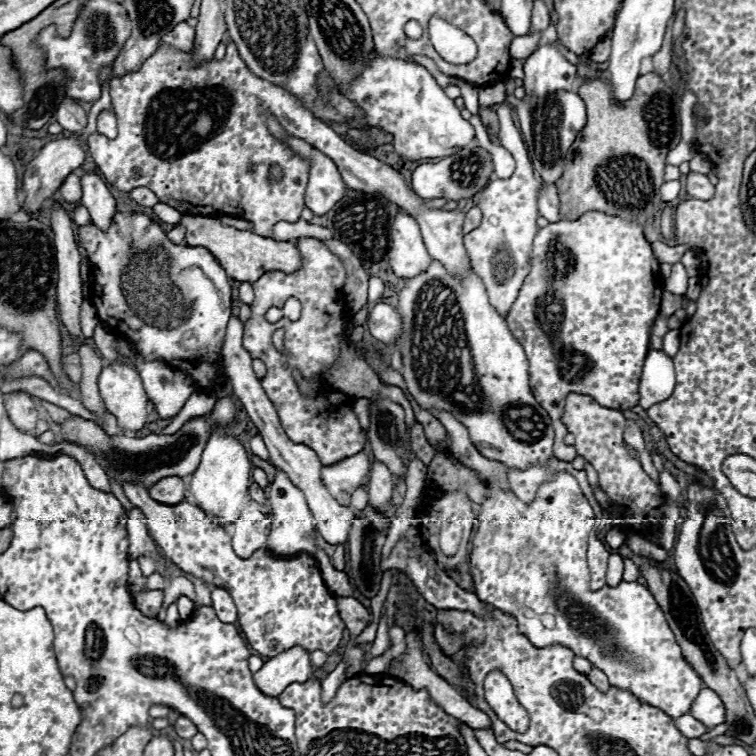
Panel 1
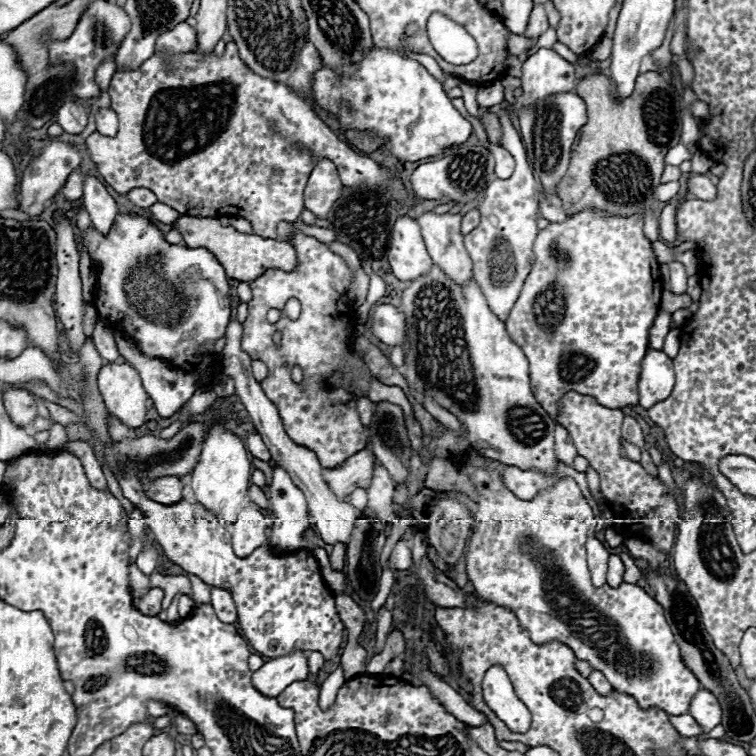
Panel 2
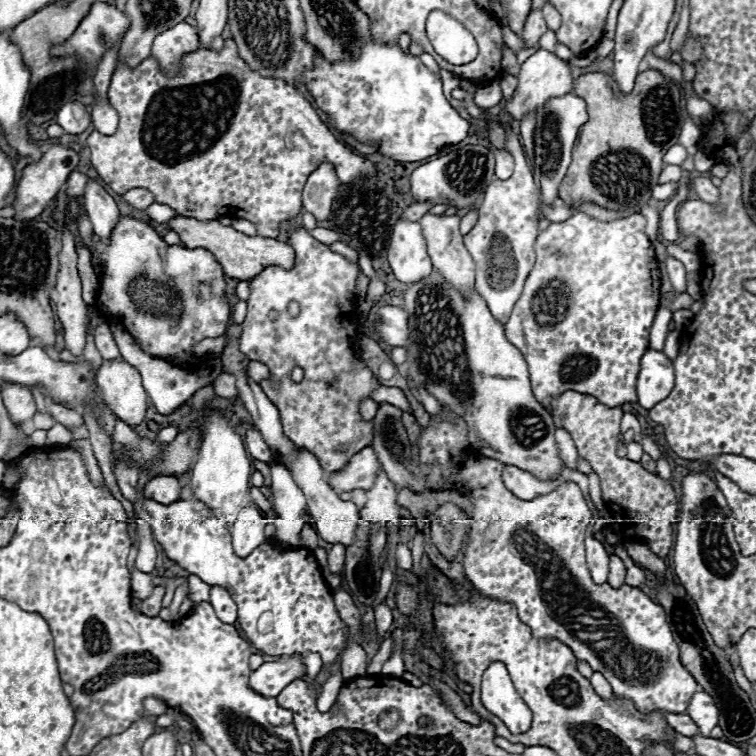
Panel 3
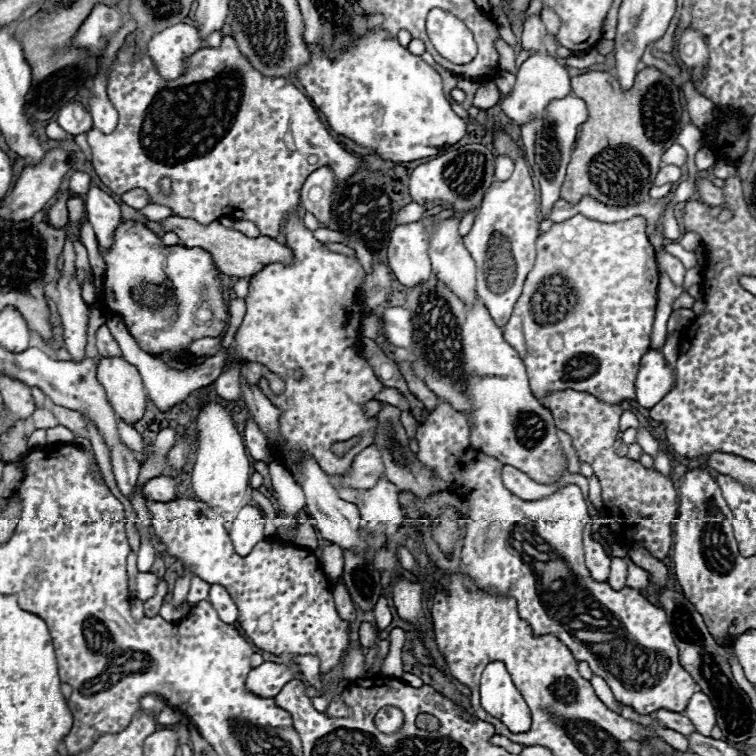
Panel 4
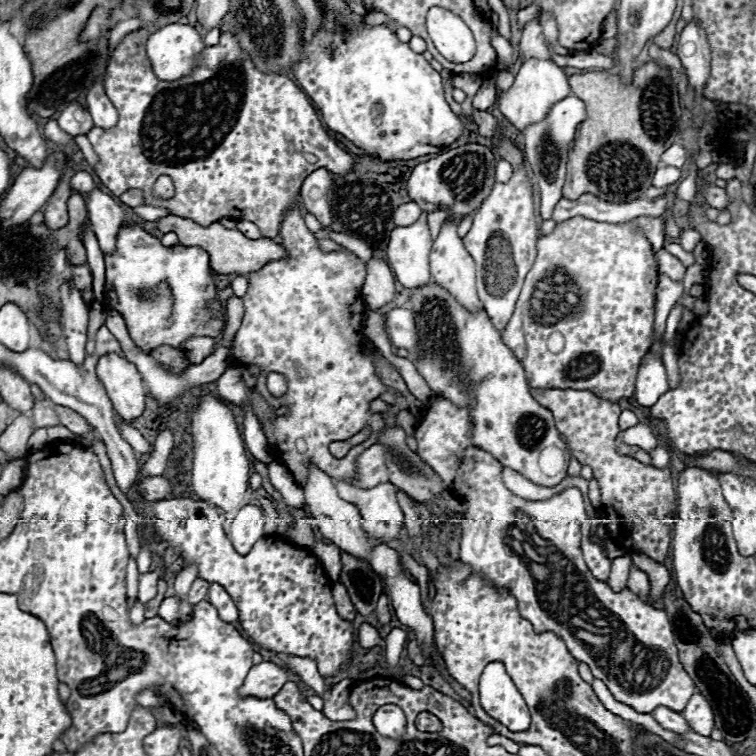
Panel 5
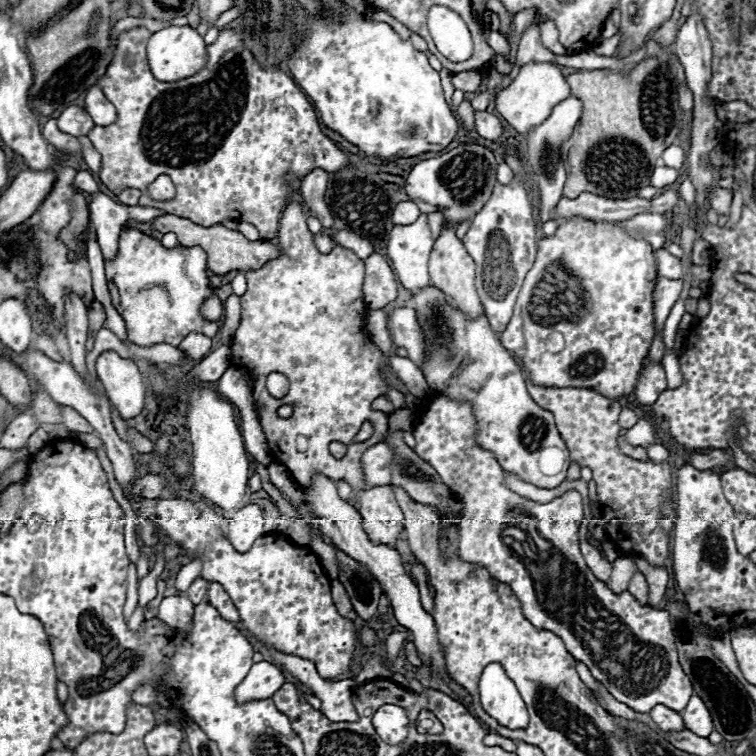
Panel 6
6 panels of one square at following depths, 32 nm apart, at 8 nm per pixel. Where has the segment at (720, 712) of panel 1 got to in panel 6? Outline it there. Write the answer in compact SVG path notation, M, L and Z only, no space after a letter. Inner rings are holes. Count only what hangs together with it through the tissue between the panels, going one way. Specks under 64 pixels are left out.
M692 696L688 706L680 712L688 730L692 730L698 736L708 736L712 732L712 718L710 718L710 710L704 704L704 700L700 696Z

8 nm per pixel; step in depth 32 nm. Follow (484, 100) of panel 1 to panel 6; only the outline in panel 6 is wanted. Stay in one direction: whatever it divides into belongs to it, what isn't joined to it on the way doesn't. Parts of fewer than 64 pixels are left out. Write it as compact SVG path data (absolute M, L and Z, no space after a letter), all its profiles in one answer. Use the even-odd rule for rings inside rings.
M494 88L480 92L480 94L478 94L478 96L472 100L472 108L474 108L476 112L486 110L486 108L488 108L488 104L494 100L494 96L496 96L496 90L494 90Z

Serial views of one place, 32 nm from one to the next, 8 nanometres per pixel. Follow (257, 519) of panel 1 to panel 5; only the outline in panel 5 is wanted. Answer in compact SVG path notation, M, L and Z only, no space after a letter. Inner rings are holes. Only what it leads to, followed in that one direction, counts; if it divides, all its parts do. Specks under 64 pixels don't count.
M246 506L228 526L228 538L232 540L238 554L248 554L252 546L264 538L262 512L256 506Z

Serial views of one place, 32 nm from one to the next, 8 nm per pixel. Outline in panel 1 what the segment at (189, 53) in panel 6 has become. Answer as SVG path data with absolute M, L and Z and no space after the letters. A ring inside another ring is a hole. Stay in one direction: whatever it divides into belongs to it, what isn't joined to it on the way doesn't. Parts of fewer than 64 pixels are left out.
M180 22L180 24L174 26L172 32L168 32L168 34L162 38L162 42L170 44L170 46L174 46L174 48L178 48L178 50L188 52L188 50L192 48L192 44L194 44L194 28L192 28L188 22Z

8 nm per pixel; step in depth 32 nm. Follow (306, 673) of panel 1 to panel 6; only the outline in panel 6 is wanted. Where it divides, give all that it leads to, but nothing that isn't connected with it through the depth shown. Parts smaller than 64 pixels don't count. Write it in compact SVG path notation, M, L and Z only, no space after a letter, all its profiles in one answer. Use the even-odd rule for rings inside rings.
M258 662L250 668L248 676L236 688L236 698L238 702L266 700L272 698L284 682L286 682L286 674L282 668L270 662Z

